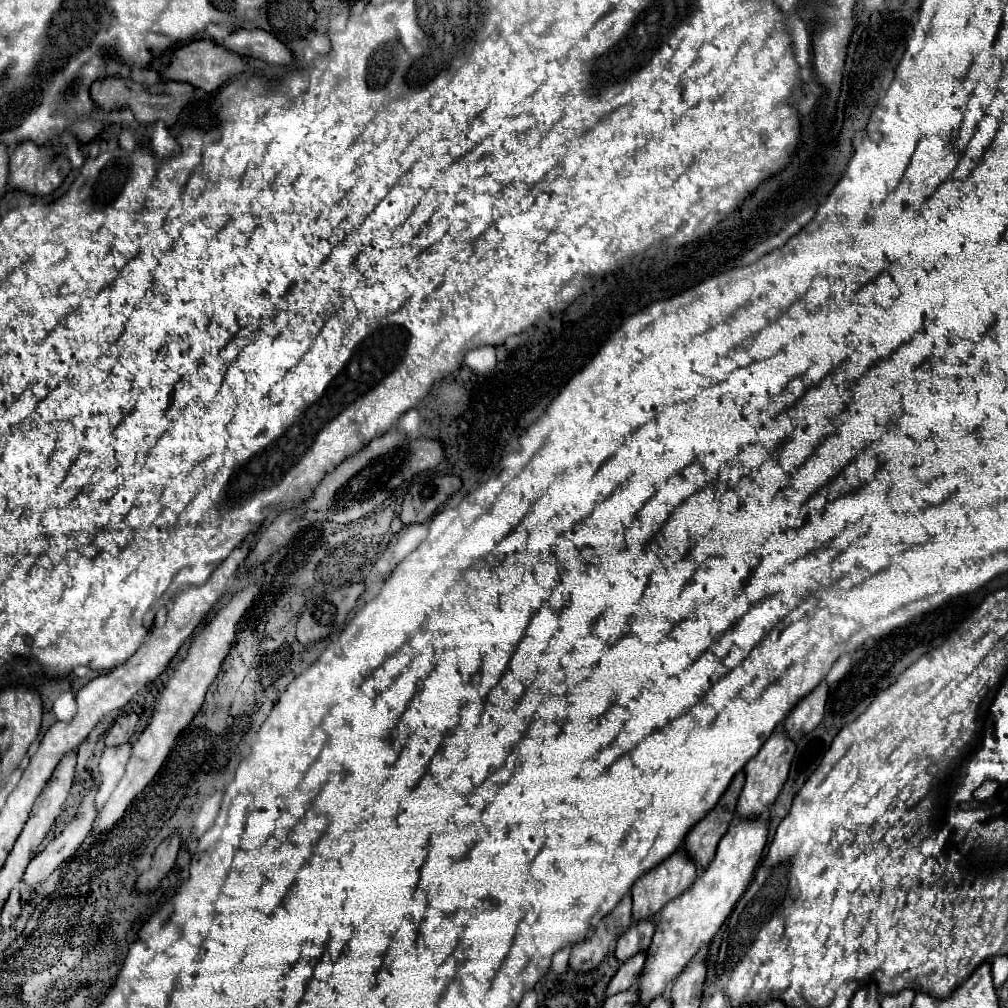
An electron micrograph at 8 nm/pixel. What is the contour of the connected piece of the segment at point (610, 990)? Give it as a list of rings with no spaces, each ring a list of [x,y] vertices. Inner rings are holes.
[[[639,952],[637,956],[633,956],[625,964],[621,964],[617,974],[609,982],[609,986],[605,990],[605,996],[613,996],[613,994],[619,994],[623,990],[629,990],[633,986],[633,982],[637,980],[639,972],[643,970],[643,964],[645,964],[645,952]]]

